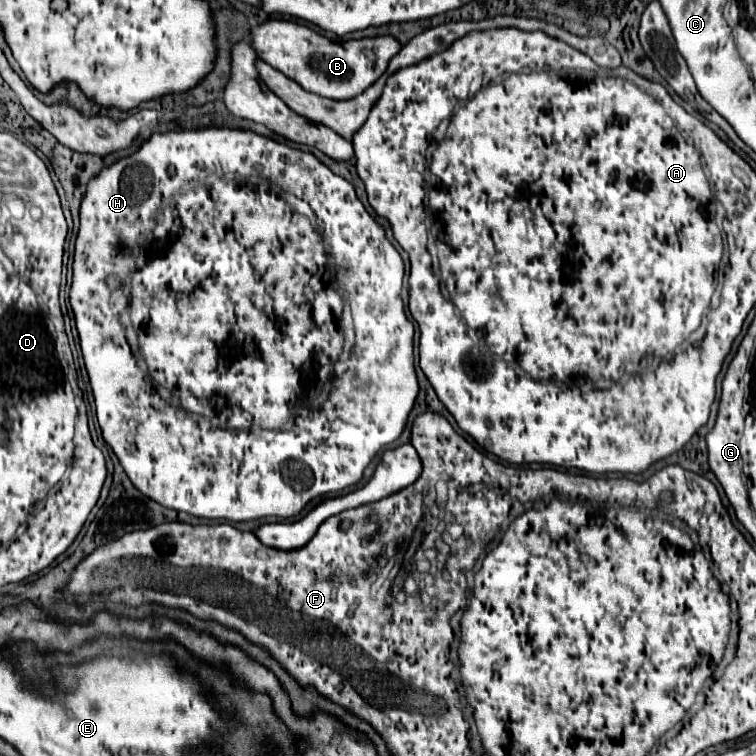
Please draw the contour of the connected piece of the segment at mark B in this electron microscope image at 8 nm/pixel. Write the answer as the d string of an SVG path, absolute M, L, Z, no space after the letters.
M267 21L255 27L253 47L265 63L297 81L303 89L329 99L351 99L363 93L385 73L391 57L401 49L399 41L391 35L333 43L325 35L295 21Z

